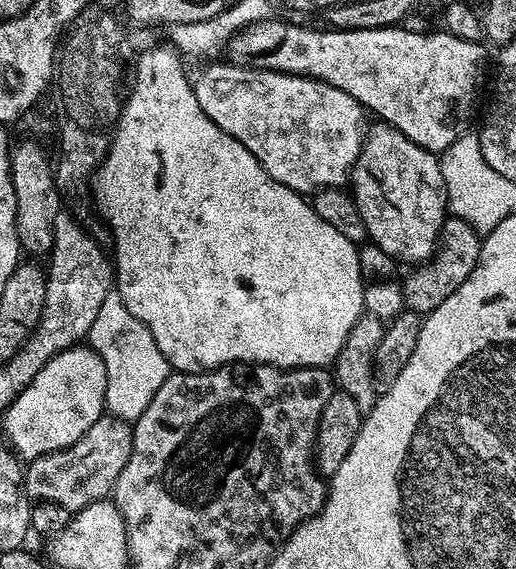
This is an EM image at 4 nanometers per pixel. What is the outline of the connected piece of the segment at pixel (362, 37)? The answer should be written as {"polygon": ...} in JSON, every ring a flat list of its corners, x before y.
{"polygon":[[275,19,259,21,232,37,226,57,234,65,273,69,275,73,297,73,300,77,309,76,316,81,330,83,330,87,338,87,338,91,346,91,346,95,358,99,369,114,377,113,383,124,392,125,402,131,406,139,437,155,469,132,468,120,472,117,472,104,476,101,476,84,484,69,484,49,480,41,455,38,445,31,415,34,402,27,370,31,321,30,306,29,302,25]]}

